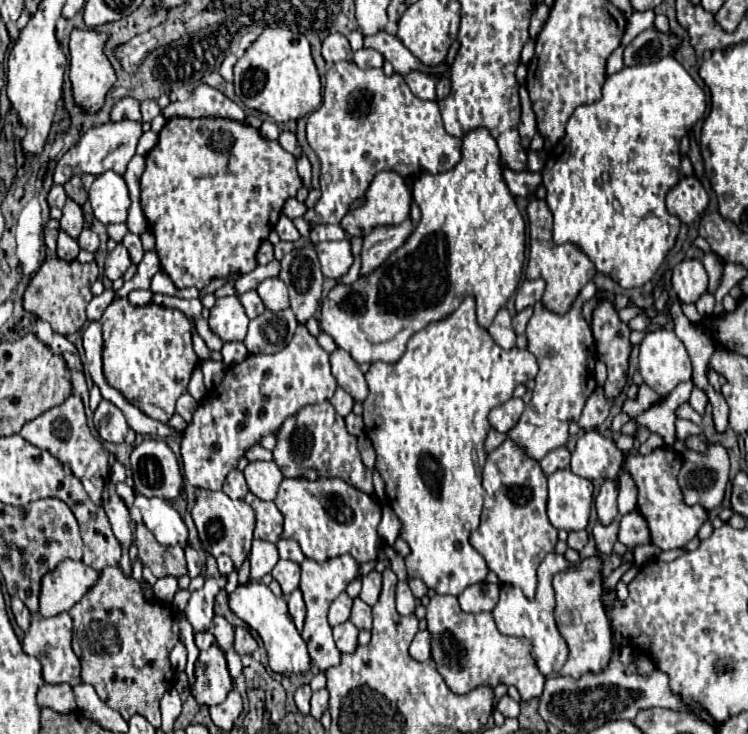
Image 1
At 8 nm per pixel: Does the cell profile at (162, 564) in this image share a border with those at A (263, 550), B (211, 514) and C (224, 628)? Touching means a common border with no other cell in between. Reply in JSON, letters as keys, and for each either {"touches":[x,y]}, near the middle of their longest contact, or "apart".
{"A":"apart","B":"apart","C":"apart"}

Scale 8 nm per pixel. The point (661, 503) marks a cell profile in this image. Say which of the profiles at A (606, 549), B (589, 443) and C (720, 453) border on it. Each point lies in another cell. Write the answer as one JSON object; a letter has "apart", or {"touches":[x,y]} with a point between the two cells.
{"A":"apart","B":{"touches":[622,463]},"C":{"touches":[682,490]}}

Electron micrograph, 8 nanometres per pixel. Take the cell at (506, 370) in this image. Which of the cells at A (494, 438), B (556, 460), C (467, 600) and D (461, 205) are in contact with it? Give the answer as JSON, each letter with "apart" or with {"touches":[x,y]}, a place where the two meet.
{"A":{"touches":[484,441]},"B":"apart","C":{"touches":[470,585]},"D":{"touches":[431,323]}}

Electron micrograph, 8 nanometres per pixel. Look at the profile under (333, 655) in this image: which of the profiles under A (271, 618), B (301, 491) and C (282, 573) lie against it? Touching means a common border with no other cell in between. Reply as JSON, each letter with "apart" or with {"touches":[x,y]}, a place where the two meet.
{"A":{"touches":[306,645]},"B":{"touches":[334,557]},"C":{"touches":[299,576]}}

